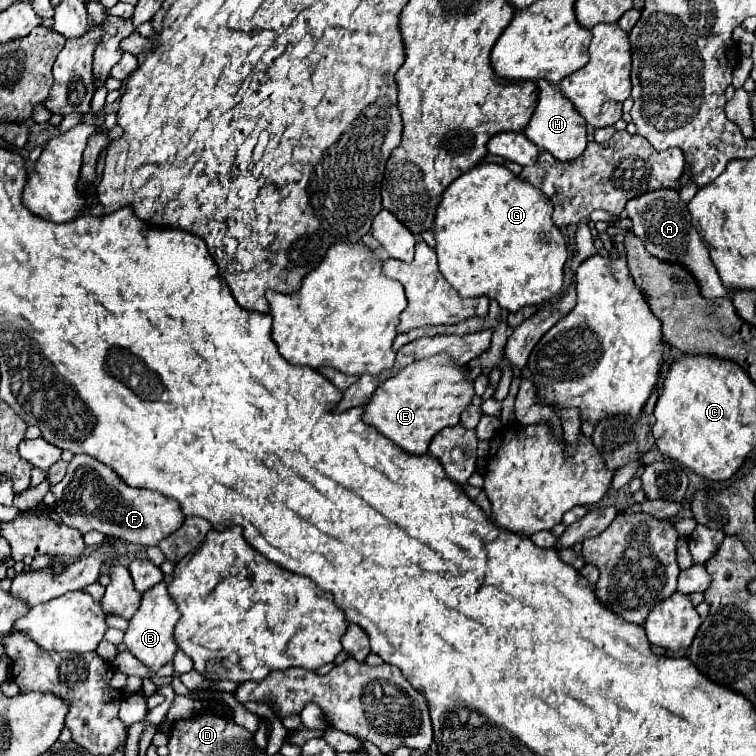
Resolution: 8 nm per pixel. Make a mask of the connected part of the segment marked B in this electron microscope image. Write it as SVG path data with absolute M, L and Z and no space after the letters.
M160 583L160 585L152 587L150 591L146 591L142 595L140 609L130 619L130 627L124 635L124 645L142 665L146 665L152 671L158 671L160 667L170 663L174 659L176 651L178 651L178 645L172 639L172 631L174 631L174 625L176 625L178 617L180 617L180 613L176 609L176 603L170 599L170 595L166 591L166 583Z

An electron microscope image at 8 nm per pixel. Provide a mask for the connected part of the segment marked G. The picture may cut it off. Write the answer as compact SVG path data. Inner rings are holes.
M480 163L452 181L436 211L434 237L440 271L460 293L460 297L476 297L482 293L494 297L500 307L518 311L526 305L540 307L554 301L564 287L568 251L562 231L552 223L552 201L528 181L518 179L504 165Z

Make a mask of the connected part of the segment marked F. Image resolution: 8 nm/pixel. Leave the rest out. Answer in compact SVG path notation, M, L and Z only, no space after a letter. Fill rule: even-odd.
M74 455L64 479L56 483L52 491L56 495L56 513L62 523L78 529L80 533L96 529L112 539L150 547L174 533L184 521L180 505L174 499L156 491L128 487L108 465L92 459L90 455ZM106 511L114 513L114 519L106 517Z

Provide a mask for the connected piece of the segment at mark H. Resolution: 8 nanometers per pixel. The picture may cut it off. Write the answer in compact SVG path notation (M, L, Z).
M538 81L538 89L540 89L540 97L538 97L538 105L534 109L534 115L528 123L528 127L524 129L524 135L536 143L540 149L552 153L556 159L560 161L572 161L576 157L582 155L582 151L586 149L586 121L584 117L574 109L574 105L556 89L556 85L548 83L548 81Z

